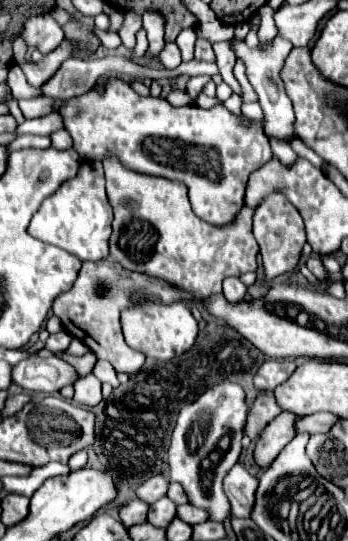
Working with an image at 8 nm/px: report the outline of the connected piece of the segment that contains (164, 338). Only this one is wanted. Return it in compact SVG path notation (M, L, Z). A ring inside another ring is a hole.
M143 302L135 304L121 314L121 326L127 344L133 350L143 352L147 358L155 360L171 360L183 352L187 352L197 338L197 320L193 318L191 310L177 302L177 304L161 304L161 302Z

